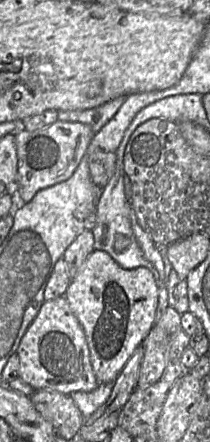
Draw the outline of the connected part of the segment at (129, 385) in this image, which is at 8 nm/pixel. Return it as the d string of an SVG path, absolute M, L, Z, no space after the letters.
M141 344L114 381L109 398L92 415L85 419L85 424L92 424L101 417L107 417L110 413L120 411L124 407L132 392L137 387L143 356L144 350Z

